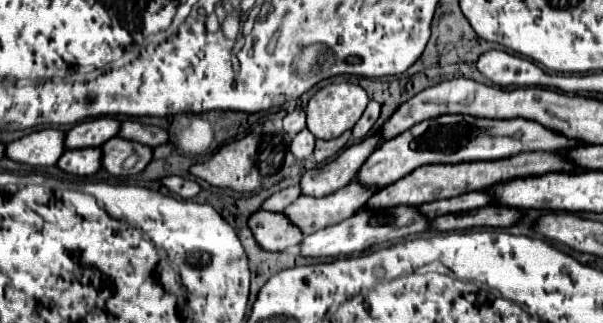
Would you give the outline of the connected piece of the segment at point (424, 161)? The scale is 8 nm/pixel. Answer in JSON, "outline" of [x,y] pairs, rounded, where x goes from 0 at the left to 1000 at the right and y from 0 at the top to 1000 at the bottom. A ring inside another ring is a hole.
{"outline":[[[731,356],[701,381],[685,387],[682,399],[675,399],[672,412],[635,437],[615,480],[612,498],[602,505],[599,529],[592,536],[589,560],[595,560],[602,579],[609,585],[635,585],[642,573],[648,573],[652,560],[662,560],[665,548],[672,548],[675,536],[682,536],[685,523],[698,517],[698,511],[715,511],[715,505],[765,505],[765,498],[811,498],[811,492],[837,492],[844,480],[857,480],[857,474],[874,474],[874,467],[927,467],[937,455],[950,455],[957,449],[954,437],[944,437],[940,424],[910,406],[907,393],[887,381],[887,375],[874,375],[874,368],[791,368],[791,362],[778,362],[778,356]]]}

